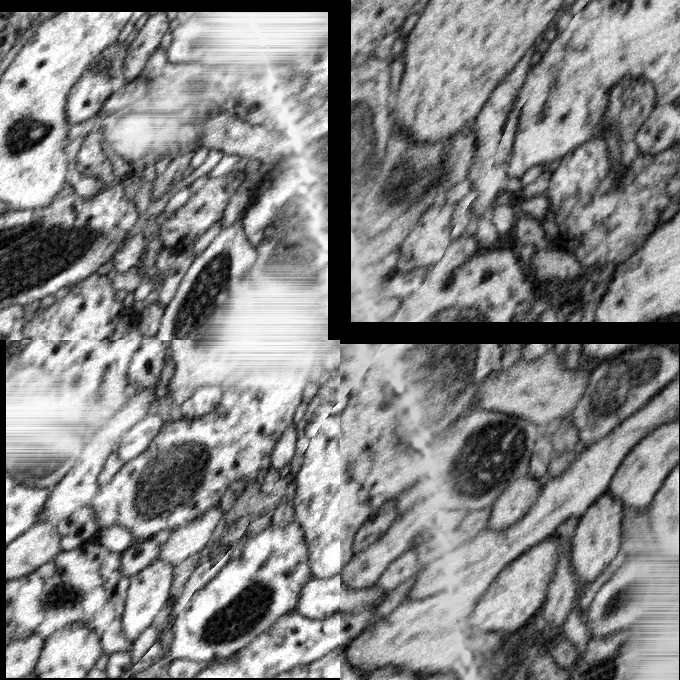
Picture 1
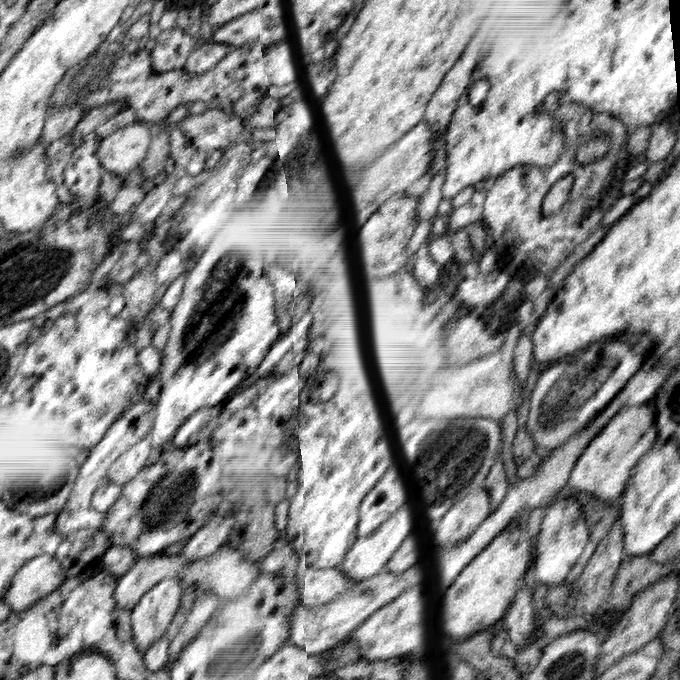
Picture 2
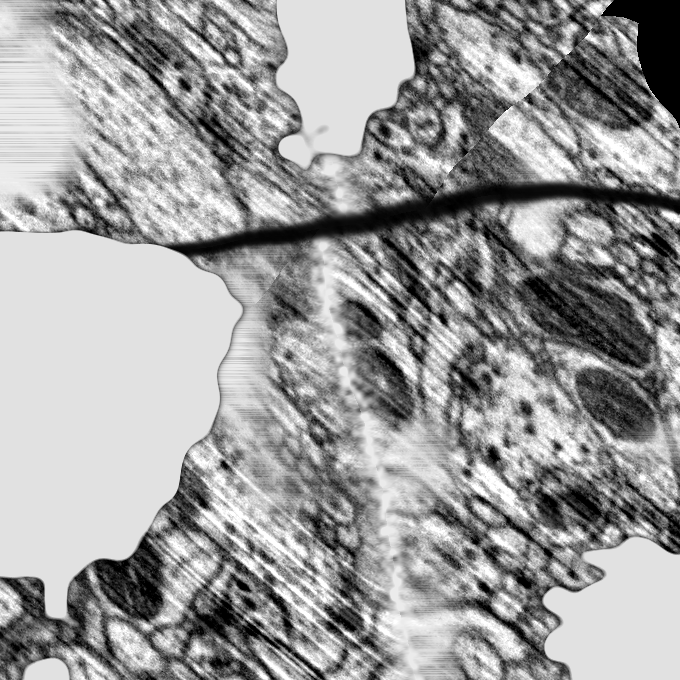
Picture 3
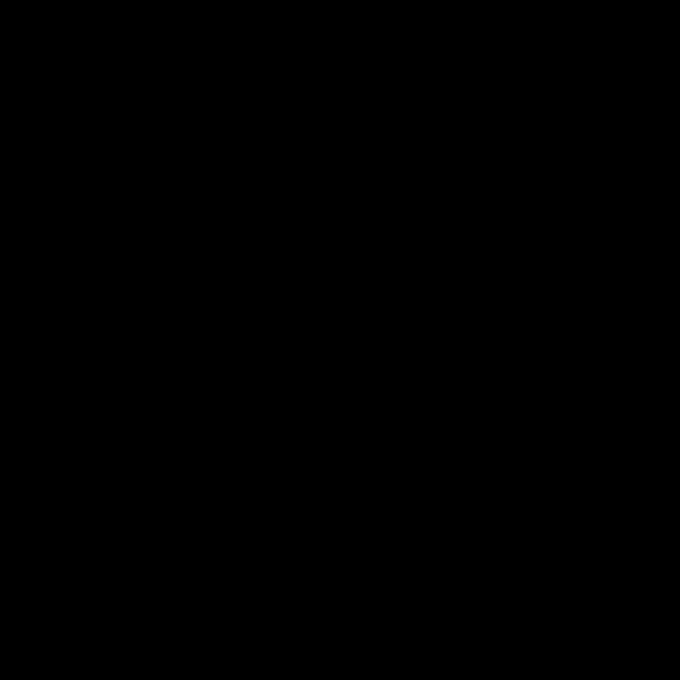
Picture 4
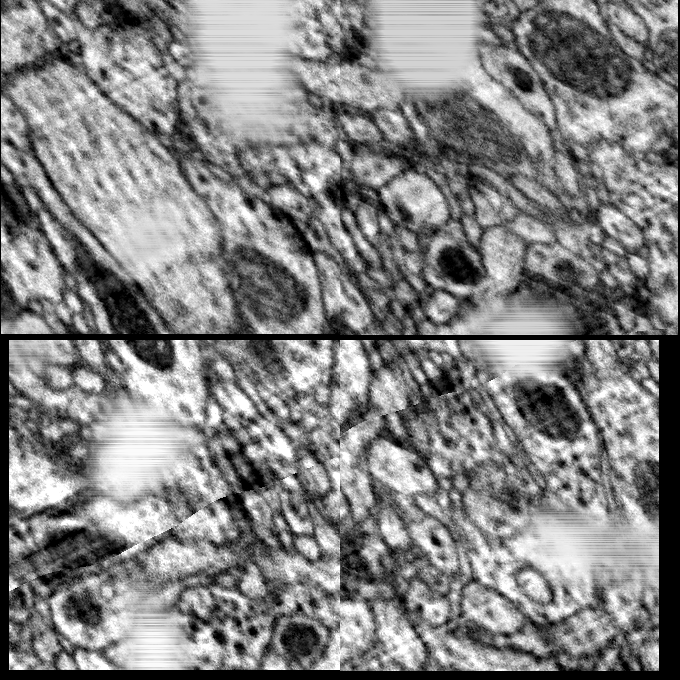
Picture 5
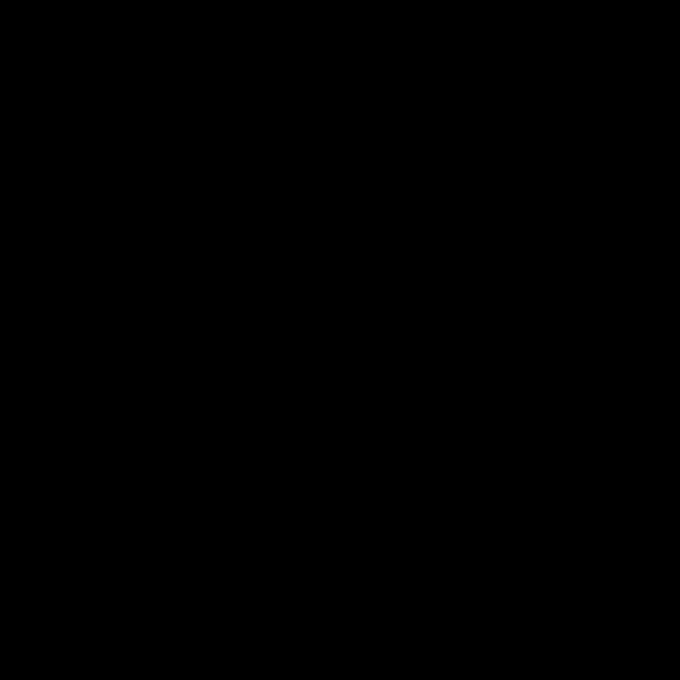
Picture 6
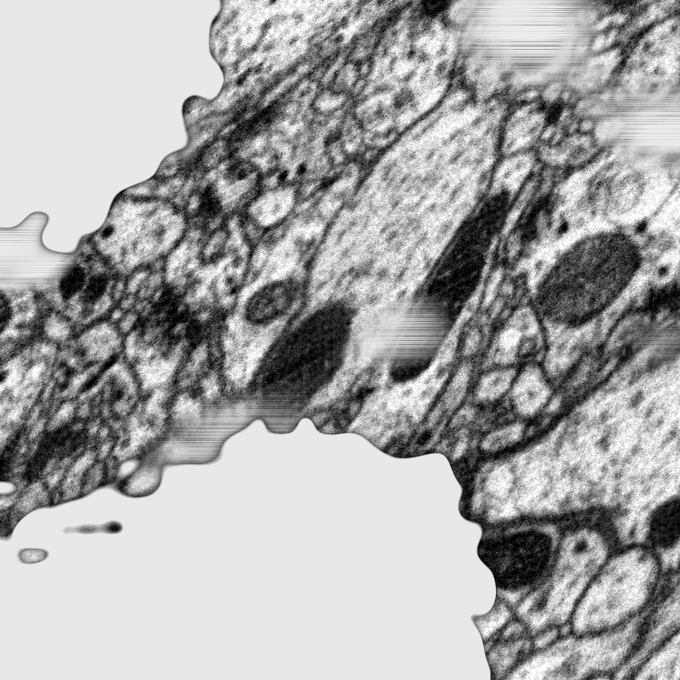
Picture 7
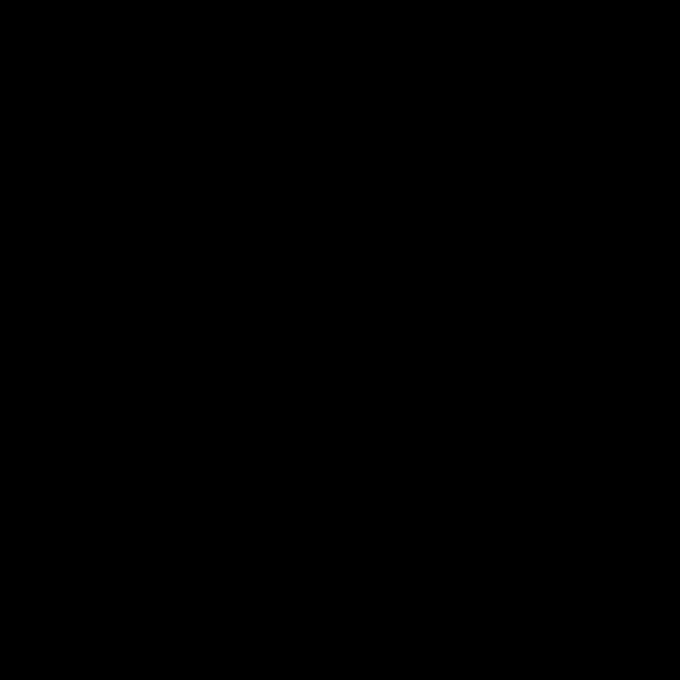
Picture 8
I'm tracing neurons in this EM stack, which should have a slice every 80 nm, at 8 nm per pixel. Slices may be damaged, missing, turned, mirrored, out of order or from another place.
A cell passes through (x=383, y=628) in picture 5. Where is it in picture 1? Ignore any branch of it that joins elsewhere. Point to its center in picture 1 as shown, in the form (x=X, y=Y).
(x=148, y=592)

